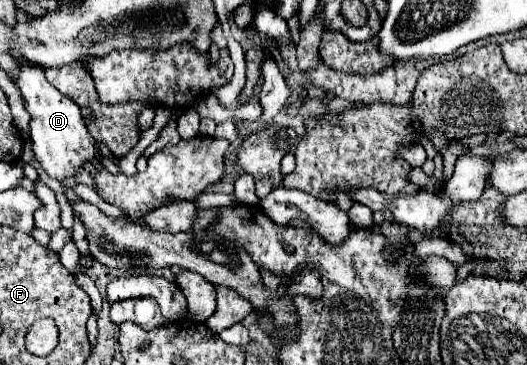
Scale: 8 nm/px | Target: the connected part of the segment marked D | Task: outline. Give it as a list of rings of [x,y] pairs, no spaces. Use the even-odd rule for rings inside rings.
[[[21,65],[17,85],[31,115],[31,141],[33,141],[35,159],[51,179],[57,181],[71,179],[83,169],[83,165],[97,161],[97,143],[89,135],[81,119],[79,105],[67,99],[65,95],[61,95],[55,87],[51,87],[51,83],[47,83],[43,75],[43,67]]]

